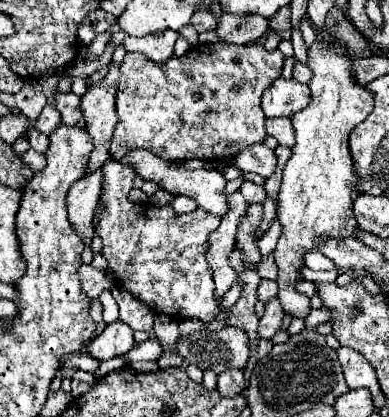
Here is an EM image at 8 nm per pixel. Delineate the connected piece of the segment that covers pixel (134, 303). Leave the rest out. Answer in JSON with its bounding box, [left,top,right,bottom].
[112,287,156,339]

